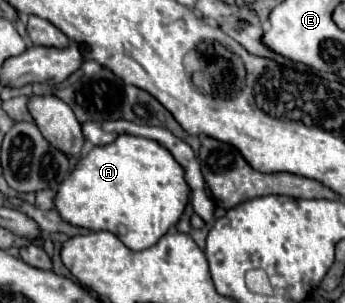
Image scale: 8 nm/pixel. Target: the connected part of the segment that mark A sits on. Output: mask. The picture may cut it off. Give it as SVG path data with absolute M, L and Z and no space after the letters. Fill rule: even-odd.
M119 135L113 143L93 147L79 159L75 171L59 187L55 207L67 223L89 231L111 231L129 249L141 251L153 247L171 225L177 225L189 201L191 187L183 177L183 167L159 141Z

